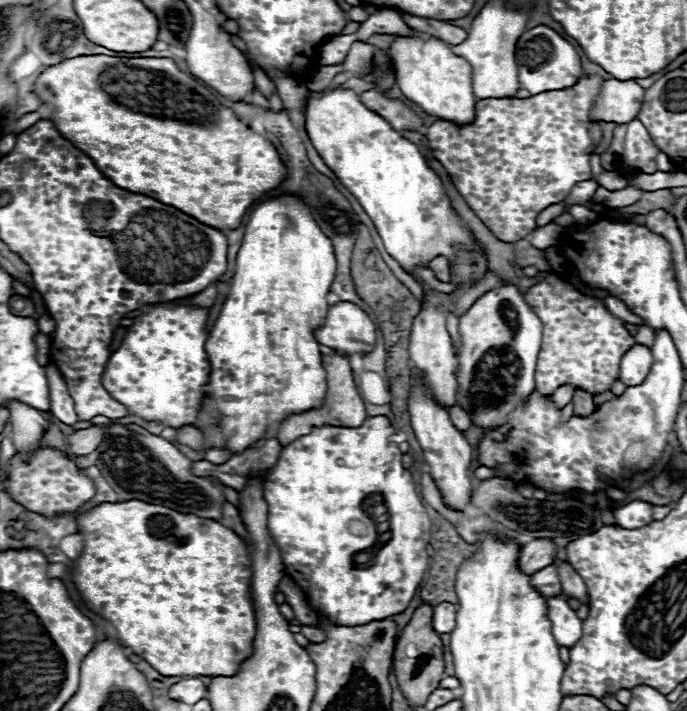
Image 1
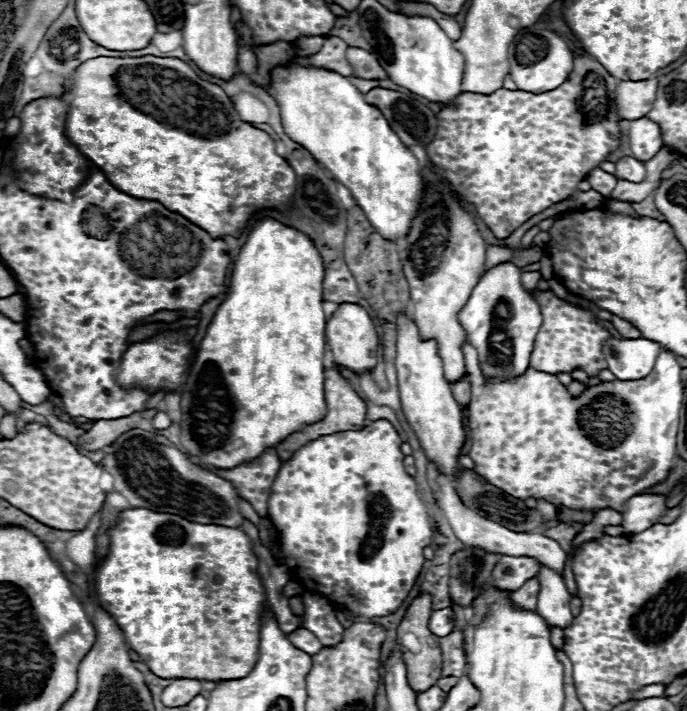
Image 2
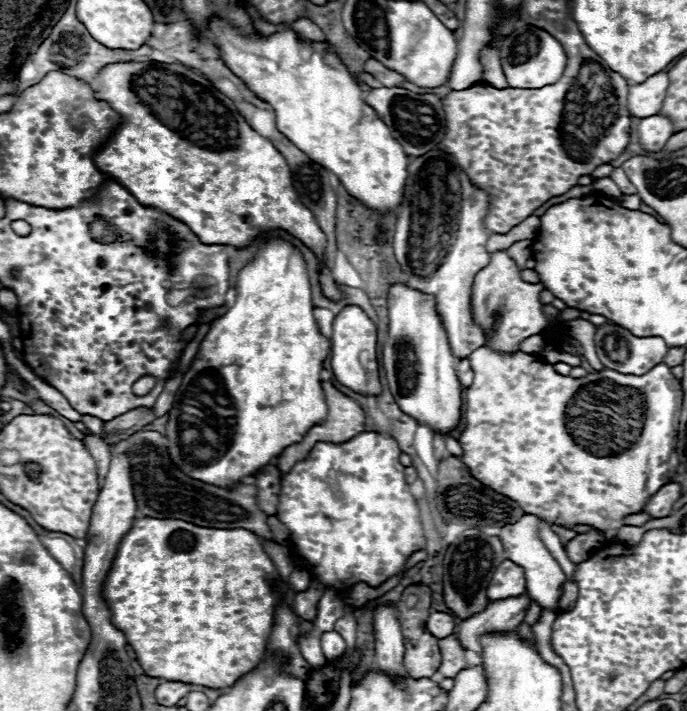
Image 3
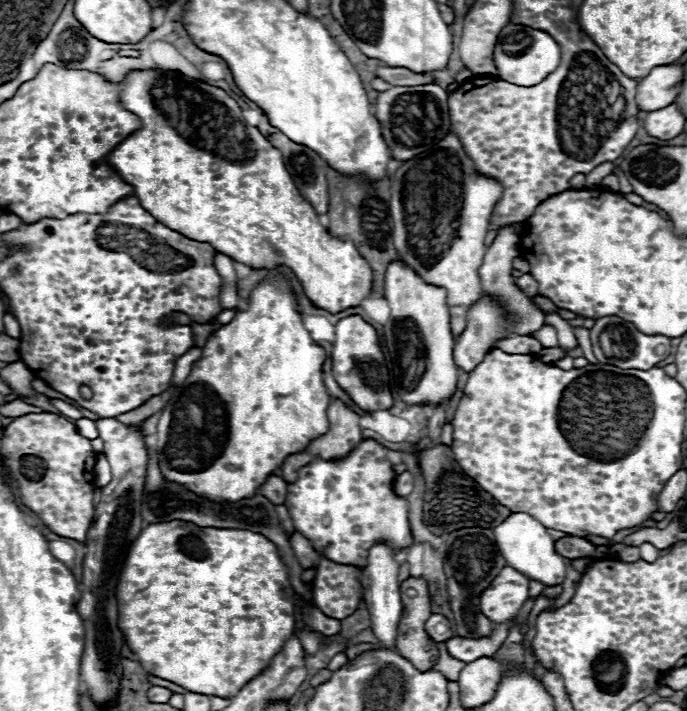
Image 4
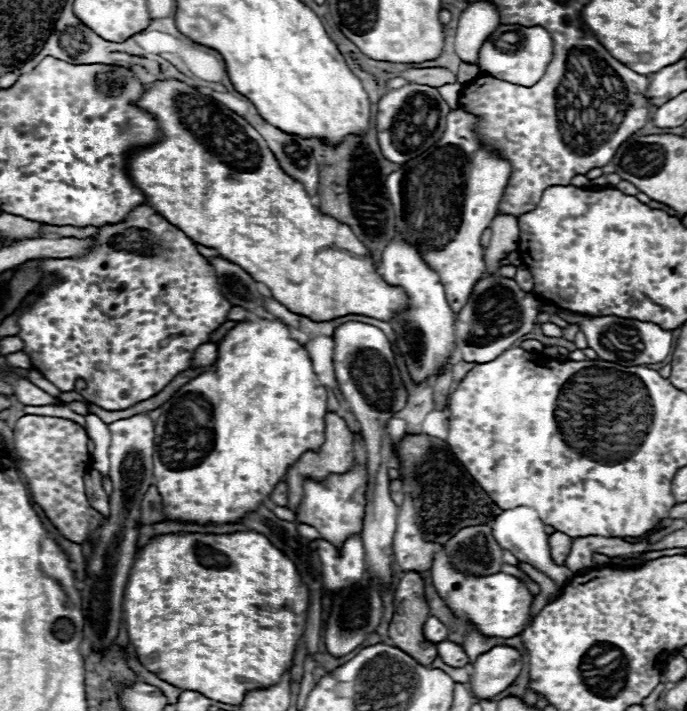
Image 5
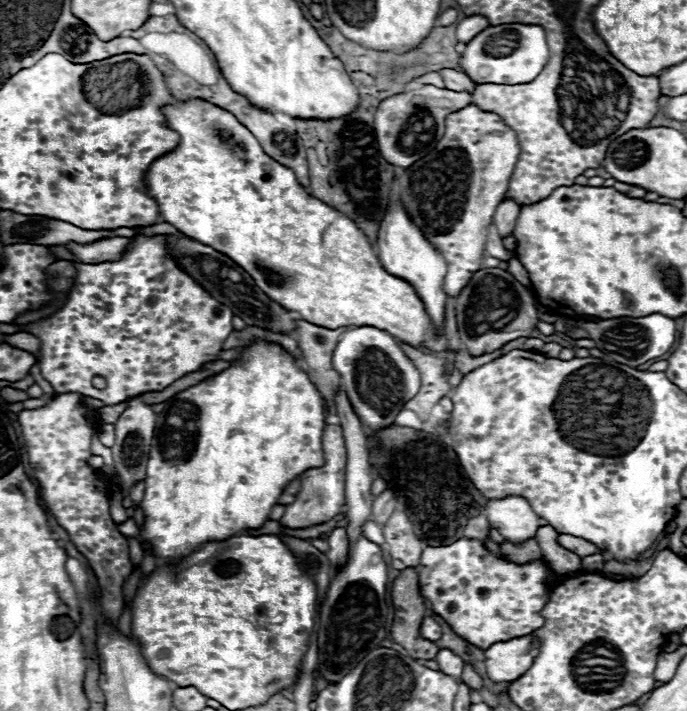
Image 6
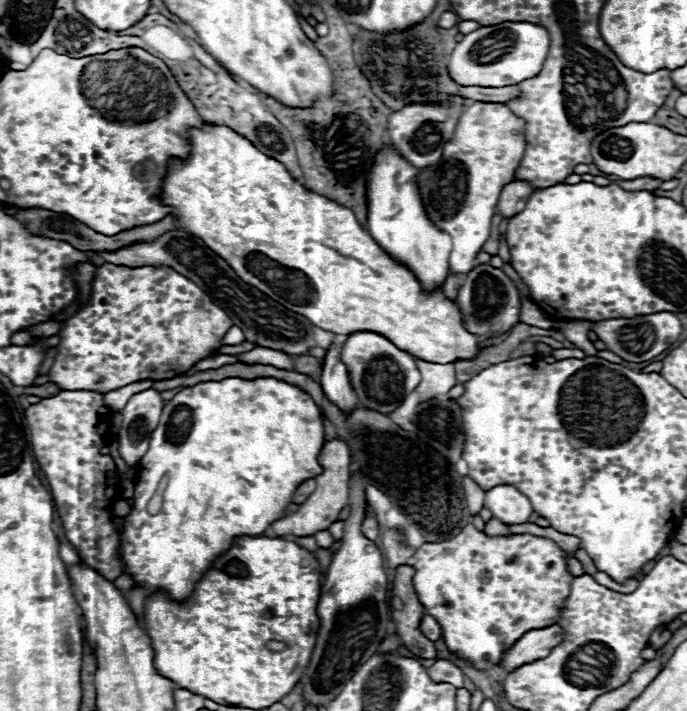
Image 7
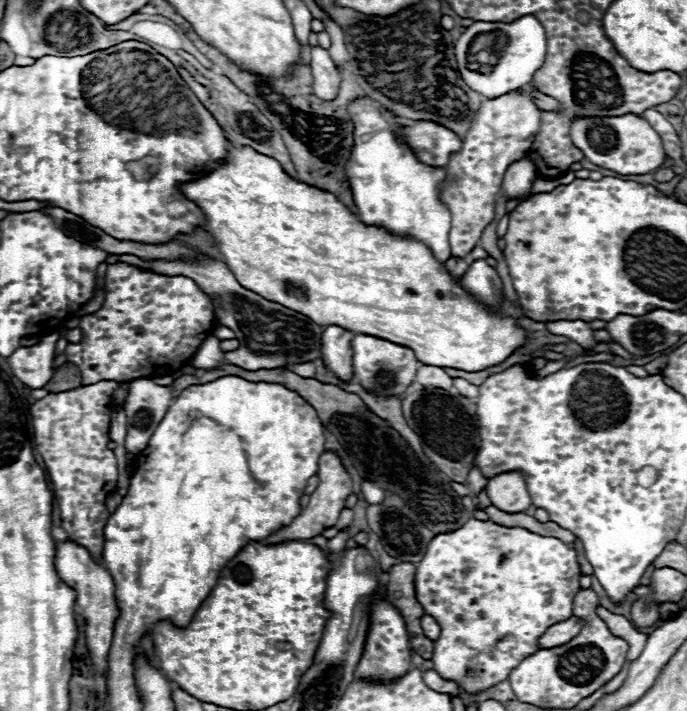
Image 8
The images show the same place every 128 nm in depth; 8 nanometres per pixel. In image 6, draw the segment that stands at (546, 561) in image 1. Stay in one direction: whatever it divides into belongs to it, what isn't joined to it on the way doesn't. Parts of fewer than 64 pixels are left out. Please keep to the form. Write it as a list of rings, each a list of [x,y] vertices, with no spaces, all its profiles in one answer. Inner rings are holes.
[[[466,538],[456,540],[450,546],[428,546],[422,552],[422,562],[420,562],[420,590],[424,598],[432,604],[432,610],[442,616],[452,630],[466,638],[470,644],[488,650],[496,642],[506,642],[524,634],[530,634],[532,630],[540,628],[544,624],[544,618],[540,616],[540,610],[546,606],[550,598],[550,590],[544,584],[546,572],[538,562],[530,564],[512,564],[510,560],[496,558],[490,554],[480,542],[472,542]]]

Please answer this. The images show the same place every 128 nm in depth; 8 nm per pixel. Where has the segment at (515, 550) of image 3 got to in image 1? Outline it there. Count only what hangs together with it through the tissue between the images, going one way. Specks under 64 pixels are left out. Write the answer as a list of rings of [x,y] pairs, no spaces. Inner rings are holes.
[[[562,594],[560,598],[546,598],[548,602],[548,618],[552,618],[552,634],[558,646],[572,648],[582,636],[582,620],[568,606],[568,598]]]

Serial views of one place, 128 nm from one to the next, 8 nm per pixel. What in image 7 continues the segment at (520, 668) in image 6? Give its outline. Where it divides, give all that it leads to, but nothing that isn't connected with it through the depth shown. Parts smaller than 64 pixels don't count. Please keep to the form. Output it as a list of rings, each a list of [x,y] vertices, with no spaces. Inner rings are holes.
[[[556,624],[540,630],[530,630],[504,652],[500,666],[506,670],[516,670],[522,664],[530,664],[534,660],[548,656],[548,652],[560,642],[562,642],[562,634],[560,634],[560,626]]]

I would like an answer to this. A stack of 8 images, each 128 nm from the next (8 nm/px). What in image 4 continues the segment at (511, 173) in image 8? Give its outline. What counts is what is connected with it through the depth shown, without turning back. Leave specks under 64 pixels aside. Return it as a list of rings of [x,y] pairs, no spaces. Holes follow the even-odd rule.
[[[504,226],[504,228],[498,228],[498,236],[496,240],[492,242],[492,246],[488,246],[486,254],[484,254],[484,262],[478,270],[478,276],[480,276],[480,286],[482,286],[482,294],[484,296],[492,296],[496,300],[500,300],[506,308],[506,312],[510,314],[516,314],[516,322],[514,322],[514,332],[520,334],[520,336],[526,336],[526,334],[532,334],[536,330],[540,330],[544,326],[544,318],[546,314],[534,304],[534,298],[524,294],[518,286],[516,286],[516,278],[512,276],[512,260],[520,254],[520,238],[514,234],[514,228],[512,226]]]

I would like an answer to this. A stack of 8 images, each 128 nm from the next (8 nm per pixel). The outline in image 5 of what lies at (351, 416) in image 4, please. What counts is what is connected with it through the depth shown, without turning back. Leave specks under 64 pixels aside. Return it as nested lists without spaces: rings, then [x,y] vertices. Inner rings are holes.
[[[334,412],[326,414],[326,442],[320,446],[318,452],[304,452],[286,472],[286,484],[288,484],[288,508],[296,510],[302,502],[302,482],[304,478],[324,480],[328,474],[344,474],[354,464],[354,432],[348,428],[344,418],[340,418]]]

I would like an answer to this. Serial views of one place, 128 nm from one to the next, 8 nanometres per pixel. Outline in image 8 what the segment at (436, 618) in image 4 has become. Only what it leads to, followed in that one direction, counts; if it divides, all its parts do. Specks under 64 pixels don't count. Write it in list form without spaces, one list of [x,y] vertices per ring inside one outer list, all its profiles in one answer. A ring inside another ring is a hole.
[[[424,616],[424,618],[420,620],[420,624],[422,624],[422,630],[424,630],[424,634],[426,634],[428,638],[436,640],[436,638],[440,636],[440,626],[438,626],[438,622],[436,622],[432,616]]]

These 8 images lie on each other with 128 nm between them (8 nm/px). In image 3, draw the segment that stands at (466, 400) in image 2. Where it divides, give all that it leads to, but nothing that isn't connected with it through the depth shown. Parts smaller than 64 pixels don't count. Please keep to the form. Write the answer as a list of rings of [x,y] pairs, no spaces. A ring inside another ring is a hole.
[[[468,358],[462,360],[462,362],[456,366],[456,374],[458,374],[460,384],[462,384],[464,388],[468,388],[468,386],[472,384],[472,368],[470,368],[470,364],[468,364]]]

